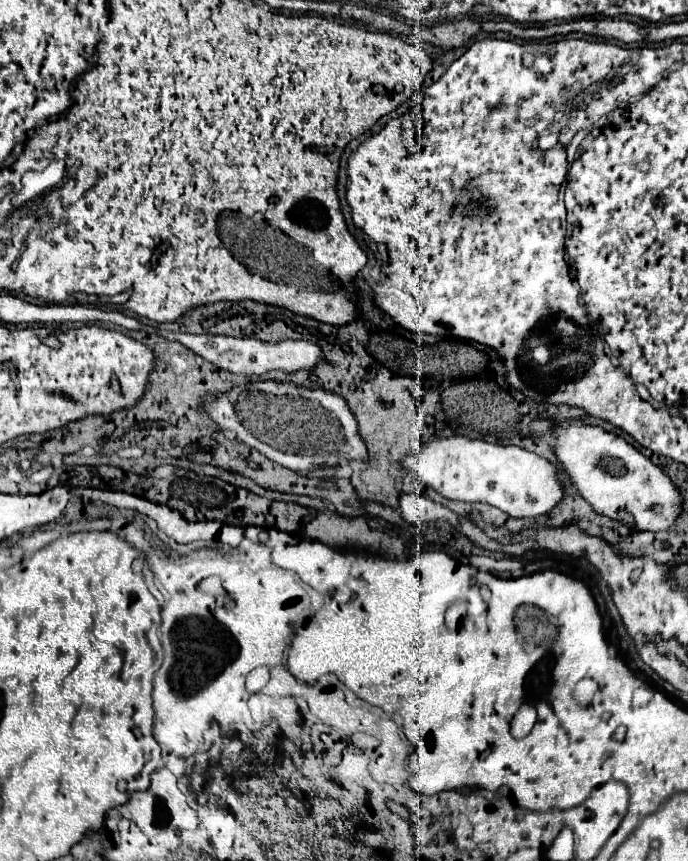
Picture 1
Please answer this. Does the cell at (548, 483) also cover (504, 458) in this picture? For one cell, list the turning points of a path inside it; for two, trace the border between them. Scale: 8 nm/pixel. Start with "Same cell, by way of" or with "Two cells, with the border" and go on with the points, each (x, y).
Same cell, by way of (526, 474)

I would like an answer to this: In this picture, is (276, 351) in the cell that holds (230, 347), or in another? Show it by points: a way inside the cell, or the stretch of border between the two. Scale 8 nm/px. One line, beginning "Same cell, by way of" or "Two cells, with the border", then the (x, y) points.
Same cell, by way of (253, 349)

